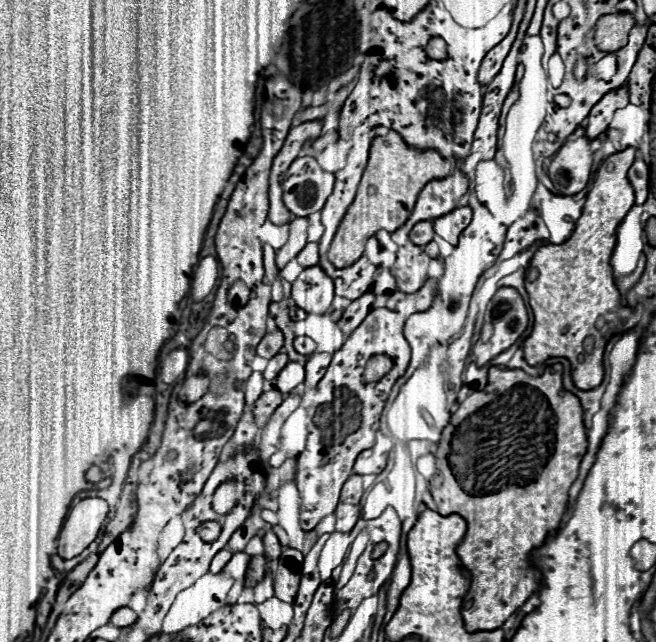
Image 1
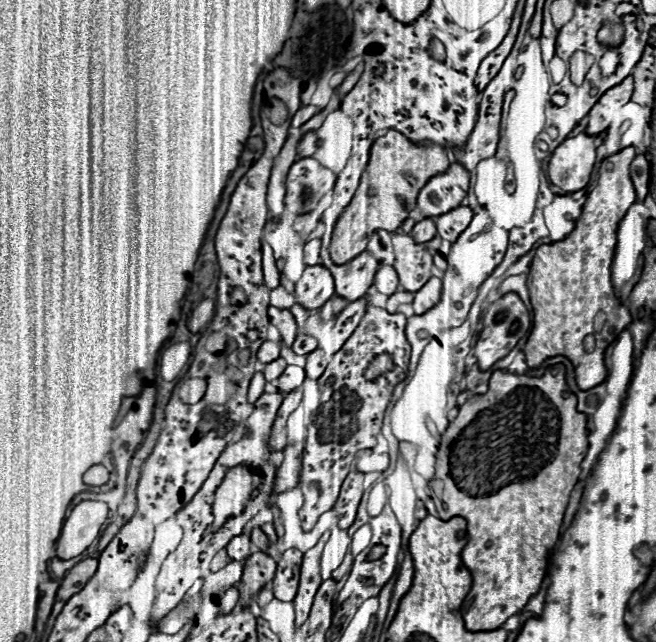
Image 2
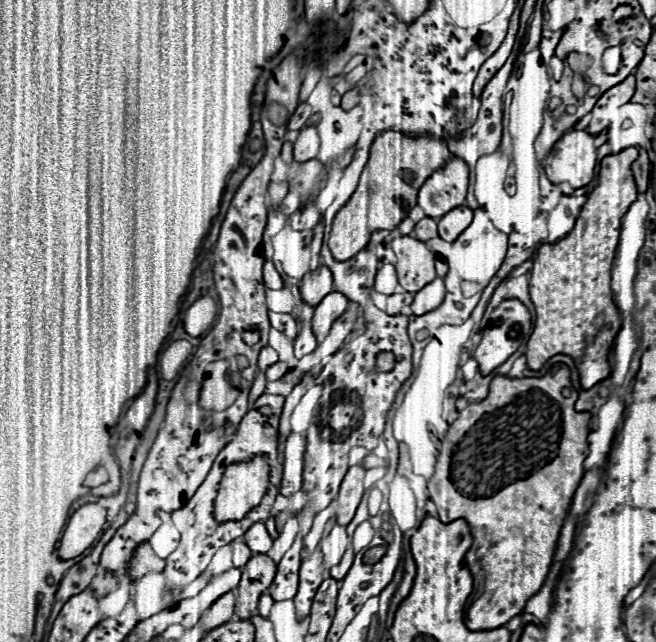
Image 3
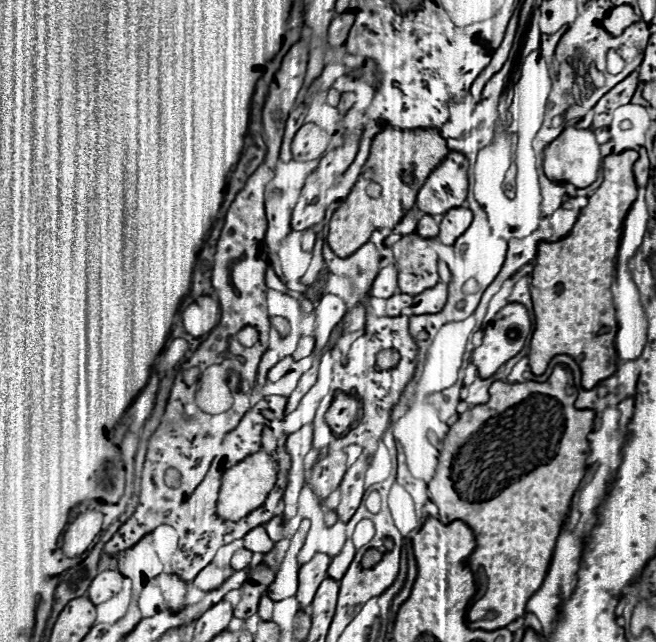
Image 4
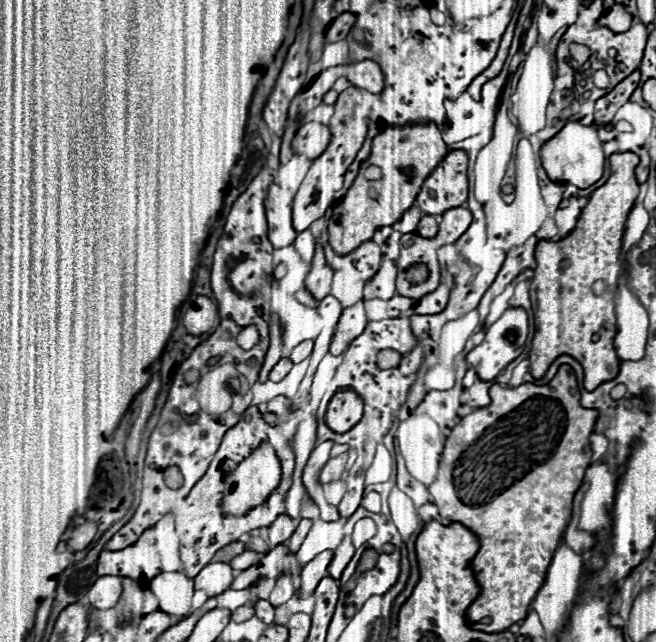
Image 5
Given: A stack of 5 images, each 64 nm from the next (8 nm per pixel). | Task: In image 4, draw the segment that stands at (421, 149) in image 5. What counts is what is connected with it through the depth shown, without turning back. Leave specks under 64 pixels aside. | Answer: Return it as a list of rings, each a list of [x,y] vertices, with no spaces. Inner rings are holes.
[[[386,128],[380,134],[376,134],[372,140],[370,156],[364,164],[364,170],[372,170],[372,178],[360,176],[348,198],[332,214],[330,232],[326,238],[332,252],[340,258],[348,258],[370,240],[370,234],[374,230],[394,228],[404,218],[404,214],[414,206],[416,194],[422,188],[424,180],[430,176],[434,168],[440,166],[448,152],[450,150],[446,148],[446,140],[436,130],[404,132]],[[370,180],[380,186],[380,194],[376,198],[368,196]]]

